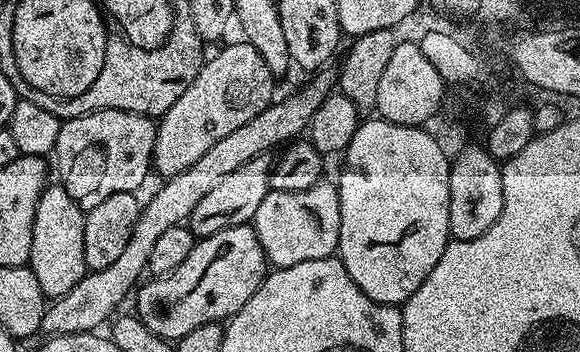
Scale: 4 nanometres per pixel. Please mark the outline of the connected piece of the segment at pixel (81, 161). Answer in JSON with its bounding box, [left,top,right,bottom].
[52,109,156,213]

